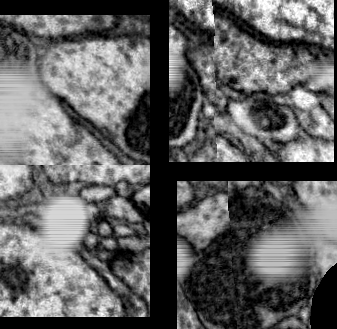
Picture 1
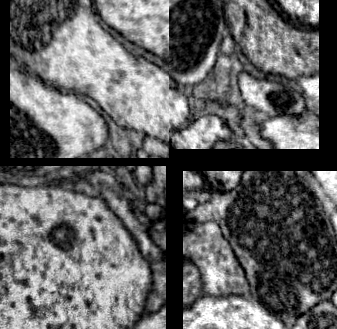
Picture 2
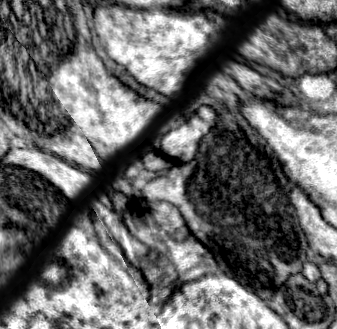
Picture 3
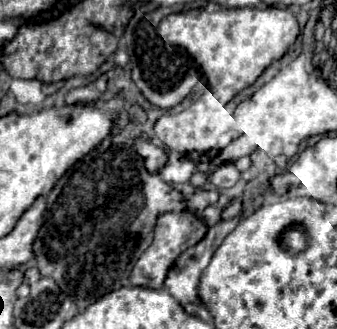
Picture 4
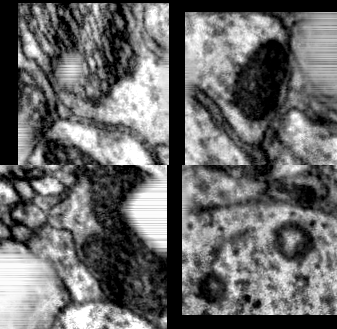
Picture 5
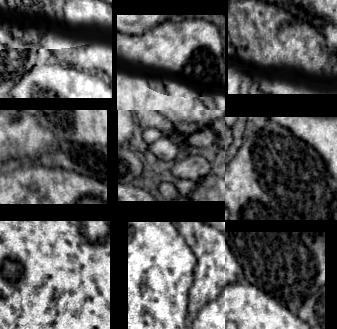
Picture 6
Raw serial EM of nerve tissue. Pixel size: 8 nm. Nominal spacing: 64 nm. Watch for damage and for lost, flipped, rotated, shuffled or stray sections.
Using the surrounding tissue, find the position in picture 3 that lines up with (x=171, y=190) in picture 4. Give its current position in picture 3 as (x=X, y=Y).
(x=158, y=177)

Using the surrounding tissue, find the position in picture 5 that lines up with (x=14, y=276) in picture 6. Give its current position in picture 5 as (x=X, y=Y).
(x=215, y=292)

